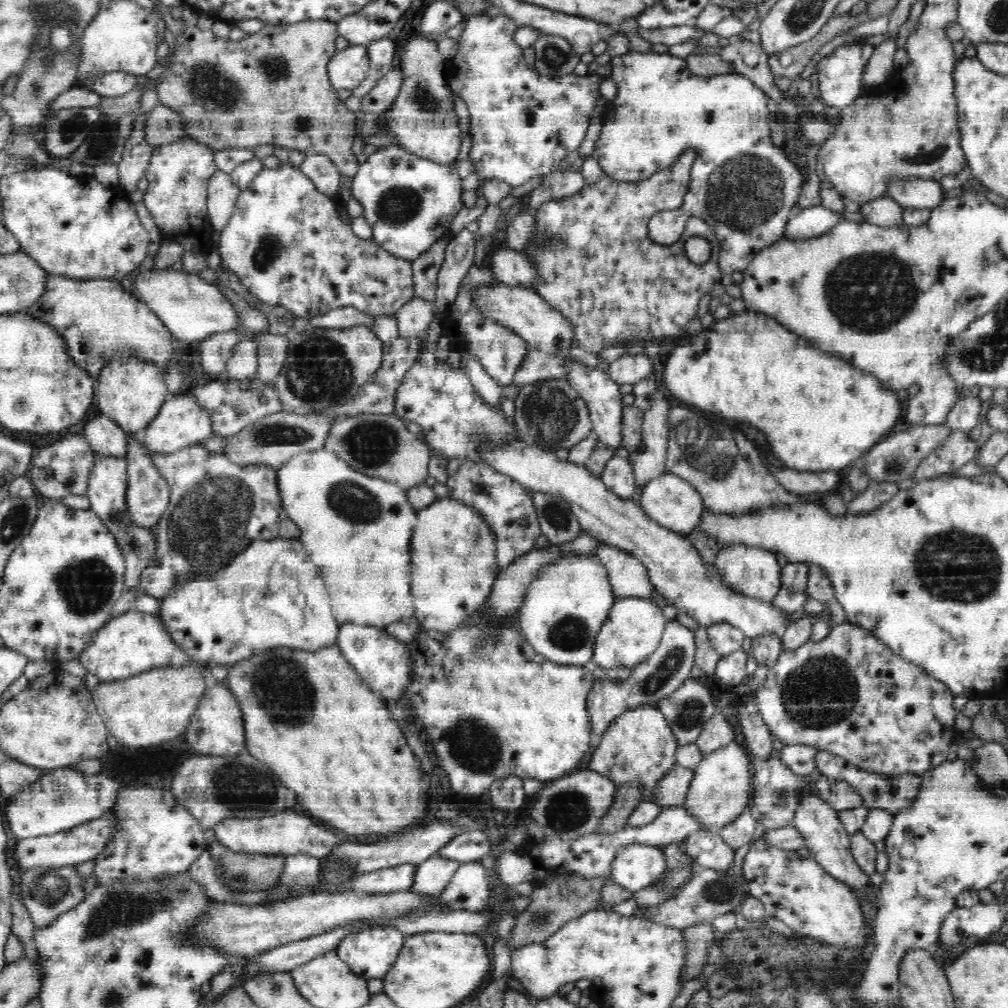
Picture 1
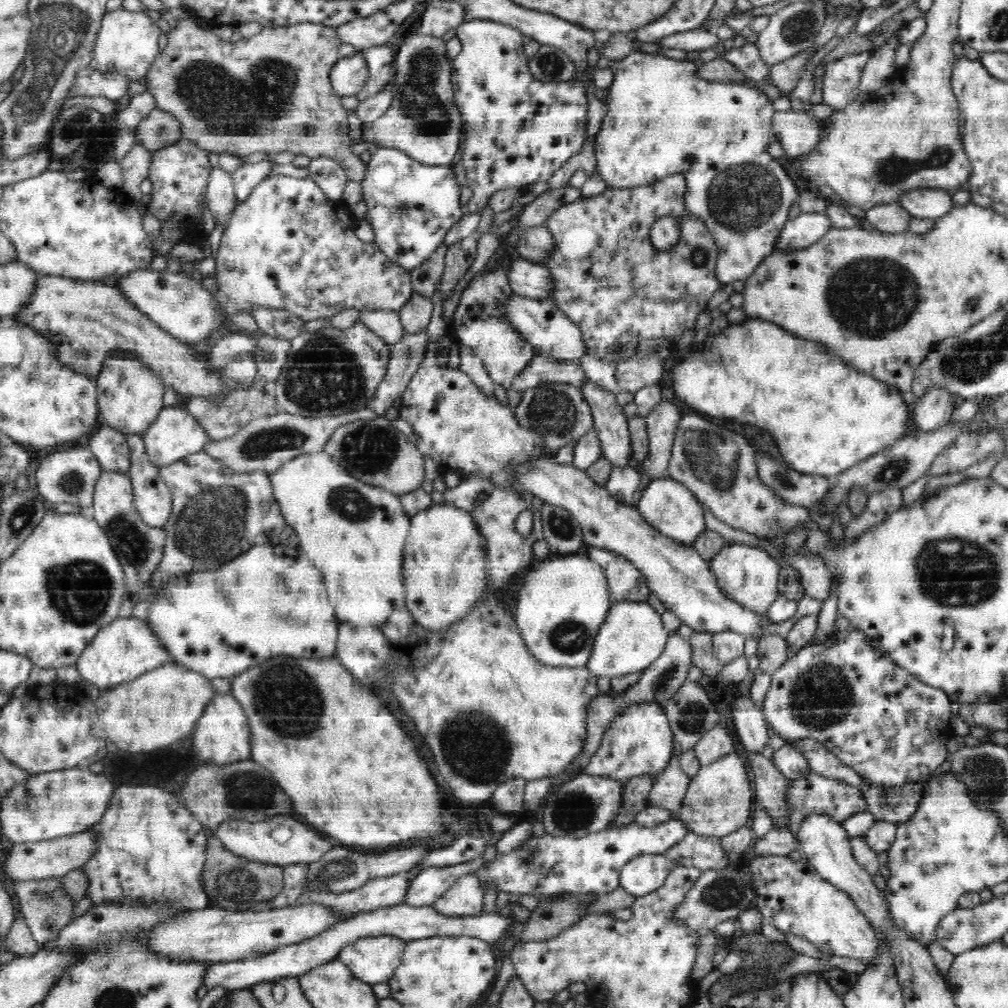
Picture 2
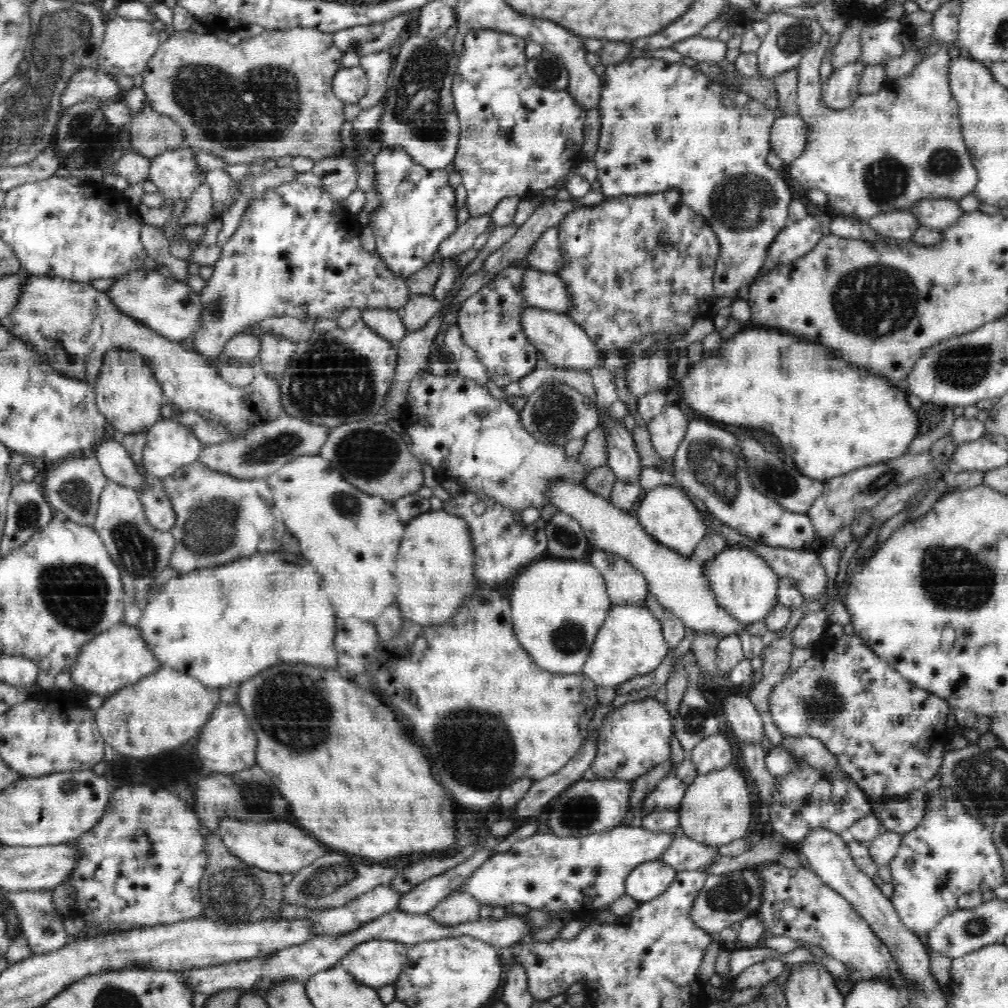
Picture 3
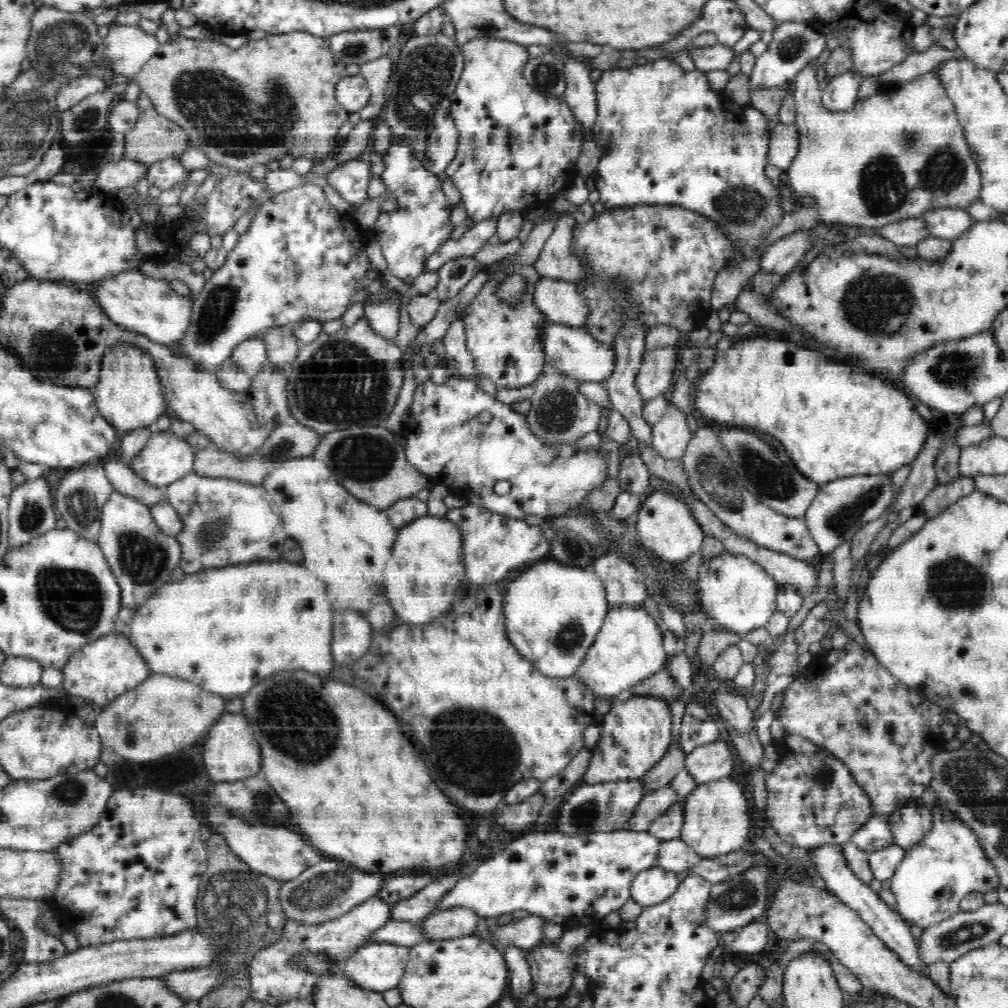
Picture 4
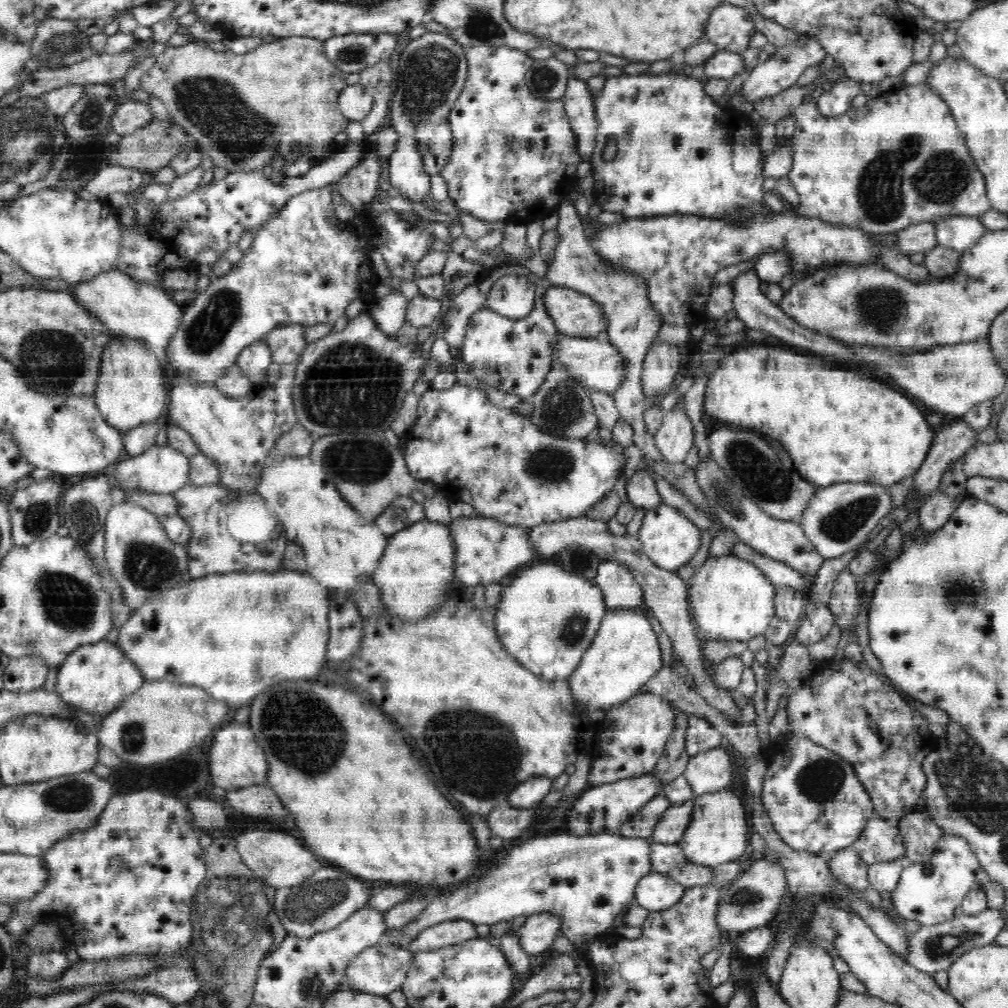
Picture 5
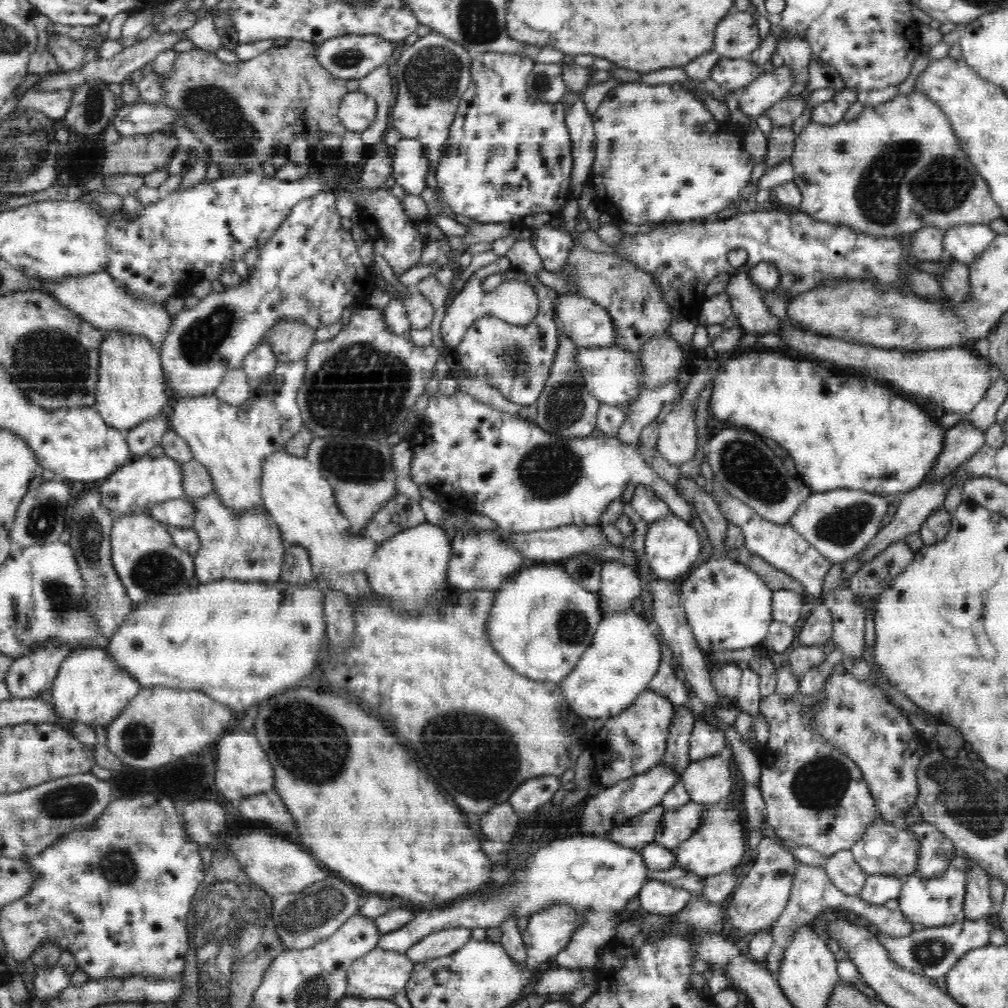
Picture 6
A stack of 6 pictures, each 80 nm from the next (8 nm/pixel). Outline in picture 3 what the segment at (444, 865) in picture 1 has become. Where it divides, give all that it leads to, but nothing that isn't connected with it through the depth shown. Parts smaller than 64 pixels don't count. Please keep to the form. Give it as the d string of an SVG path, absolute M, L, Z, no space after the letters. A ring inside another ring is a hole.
M478 848L466 862L458 864L446 872L436 873L429 879L417 884L411 891L400 898L398 909L407 914L428 914L438 906L446 896L454 894L458 886L462 884L477 868L480 868L492 853L486 848Z

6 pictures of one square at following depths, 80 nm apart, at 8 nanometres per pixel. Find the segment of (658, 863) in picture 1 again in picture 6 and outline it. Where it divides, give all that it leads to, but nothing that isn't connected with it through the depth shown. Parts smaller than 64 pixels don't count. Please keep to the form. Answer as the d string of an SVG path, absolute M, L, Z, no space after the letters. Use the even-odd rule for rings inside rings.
M647 879L637 894L641 908L654 915L677 915L689 906L693 893L666 881Z

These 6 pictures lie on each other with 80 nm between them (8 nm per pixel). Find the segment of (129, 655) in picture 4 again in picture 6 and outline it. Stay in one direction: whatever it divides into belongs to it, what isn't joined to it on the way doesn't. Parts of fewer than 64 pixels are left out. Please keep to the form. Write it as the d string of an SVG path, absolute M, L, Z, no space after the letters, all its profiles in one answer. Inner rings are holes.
M75 649L68 658L62 661L58 674L51 684L52 698L50 702L52 708L58 713L57 723L61 720L66 722L84 722L92 728L96 726L109 726L114 719L129 707L130 700L132 700L137 692L141 689L130 675L126 675L126 671L118 670L114 664L114 659L110 659L105 654L105 649Z

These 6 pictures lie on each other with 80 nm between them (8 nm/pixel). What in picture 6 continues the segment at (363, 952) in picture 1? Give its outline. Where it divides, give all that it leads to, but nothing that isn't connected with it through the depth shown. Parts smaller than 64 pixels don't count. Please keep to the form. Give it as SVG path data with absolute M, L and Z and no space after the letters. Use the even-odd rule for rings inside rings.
M374 948L352 962L347 973L347 995L364 999L388 999L403 991L413 974L413 964L408 956L400 952L388 952Z

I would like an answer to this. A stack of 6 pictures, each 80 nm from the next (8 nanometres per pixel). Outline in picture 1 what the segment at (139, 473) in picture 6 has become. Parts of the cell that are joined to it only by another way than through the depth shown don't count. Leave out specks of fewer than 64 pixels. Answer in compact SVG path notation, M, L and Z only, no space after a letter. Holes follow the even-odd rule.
M183 391L179 395L167 397L152 423L142 431L140 437L150 454L169 454L177 452L183 447L202 446L212 436L212 433L213 425L210 411L204 409L192 393Z

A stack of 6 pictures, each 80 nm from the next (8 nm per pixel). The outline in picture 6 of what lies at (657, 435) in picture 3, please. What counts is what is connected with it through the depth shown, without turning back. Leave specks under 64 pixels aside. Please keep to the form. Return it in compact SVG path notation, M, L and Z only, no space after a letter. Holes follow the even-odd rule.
M688 386L680 404L662 421L656 447L670 464L686 464L696 454L697 425L694 421L695 412L692 412L692 402L702 389L698 386Z

